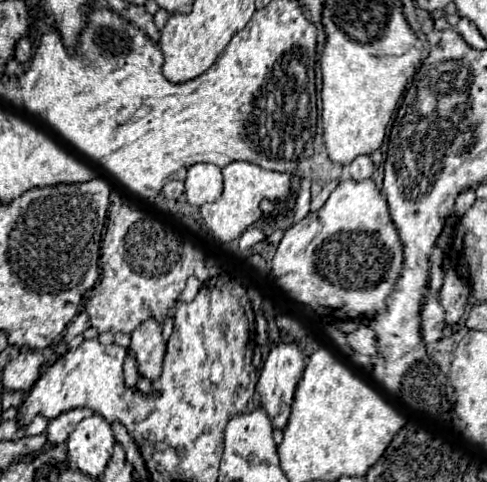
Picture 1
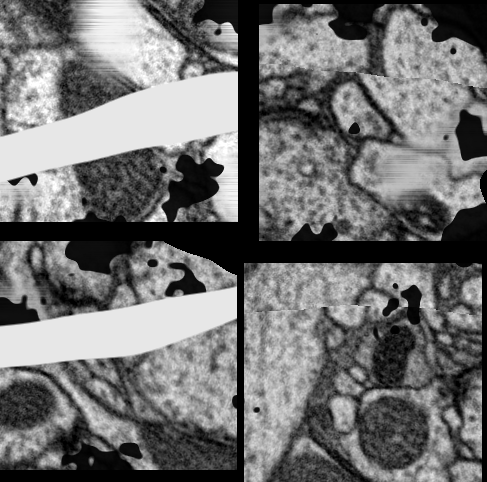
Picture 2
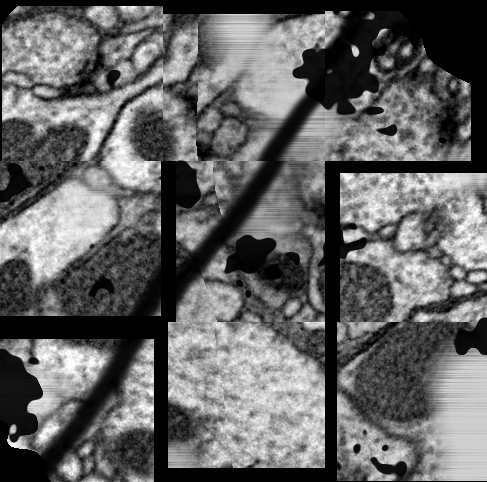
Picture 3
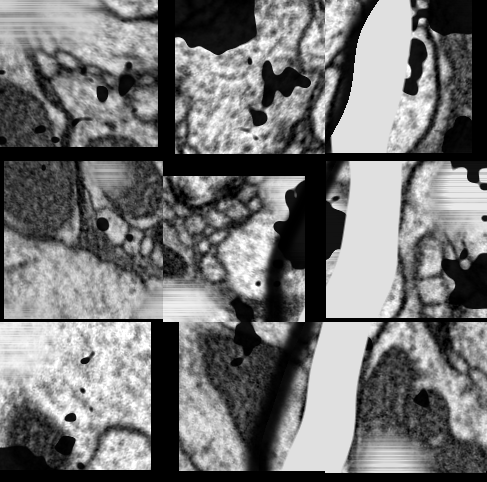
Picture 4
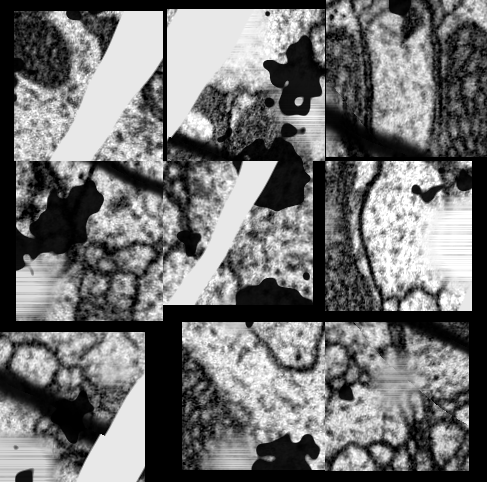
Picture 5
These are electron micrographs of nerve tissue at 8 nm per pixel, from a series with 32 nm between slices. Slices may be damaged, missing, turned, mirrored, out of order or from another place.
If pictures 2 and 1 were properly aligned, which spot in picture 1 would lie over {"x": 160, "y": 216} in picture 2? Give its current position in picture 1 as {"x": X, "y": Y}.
{"x": 267, "y": 182}

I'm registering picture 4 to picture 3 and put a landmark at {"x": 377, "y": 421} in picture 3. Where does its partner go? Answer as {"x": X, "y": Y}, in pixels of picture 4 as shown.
{"x": 15, "y": 223}

